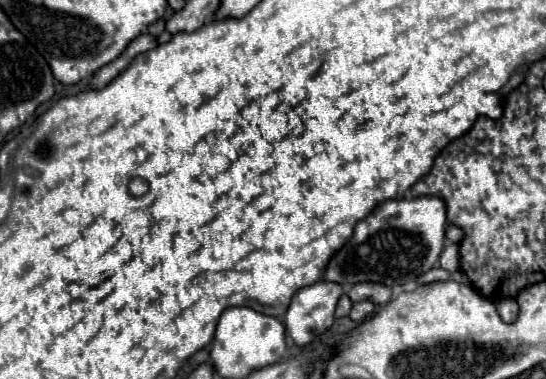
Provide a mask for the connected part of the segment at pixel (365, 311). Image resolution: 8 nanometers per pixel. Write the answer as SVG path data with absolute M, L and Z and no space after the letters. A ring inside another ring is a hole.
M359 301L359 303L353 303L353 309L351 309L349 317L359 323L359 321L371 317L373 311L375 311L375 305L371 301Z

